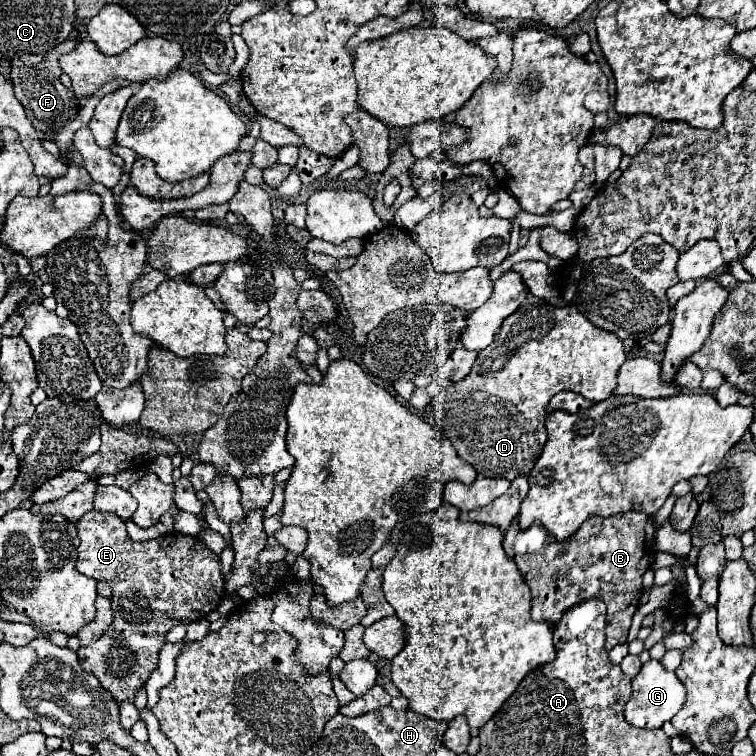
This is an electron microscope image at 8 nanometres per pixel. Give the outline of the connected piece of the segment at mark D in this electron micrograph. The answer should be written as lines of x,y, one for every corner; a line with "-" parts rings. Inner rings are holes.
528,296
526,302
504,320
496,340
478,354
472,372
432,398
426,408
428,420
434,426
442,424
458,456
470,462
478,474
514,480
516,476
526,476
540,458
546,444
544,422
550,398
562,390
574,390
592,402
606,400
616,390
616,374
624,360
622,340
596,328
574,306
552,306
536,296

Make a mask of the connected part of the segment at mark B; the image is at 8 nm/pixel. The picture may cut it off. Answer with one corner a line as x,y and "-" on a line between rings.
644,512
590,518
574,536
560,542
560,548
554,554
556,540
552,540
550,532
542,526
520,530
514,518
510,530
504,534
504,550
518,564
518,570
532,592
532,620
554,626
568,608
588,598
600,598
608,606
608,650
612,650
628,638
630,622
642,596
642,574
650,568
650,548
652,554
656,552
654,532
652,518

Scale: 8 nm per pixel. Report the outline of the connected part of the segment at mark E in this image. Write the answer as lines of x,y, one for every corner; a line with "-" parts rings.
86,512
80,522
76,522
80,546
78,546
78,562
76,568
94,580
108,582
112,588
112,610
114,622
112,626
90,646
82,646
78,650
78,658
84,670
92,672
100,684
118,700
134,700
134,694
140,686
146,684
150,672
158,668
158,652
164,646
166,632
176,624
190,624
198,618
208,616
216,610
220,600
224,598
224,576
220,556
208,550
200,538
184,536
170,532
162,538
148,542
130,542
126,536
124,522
112,512

